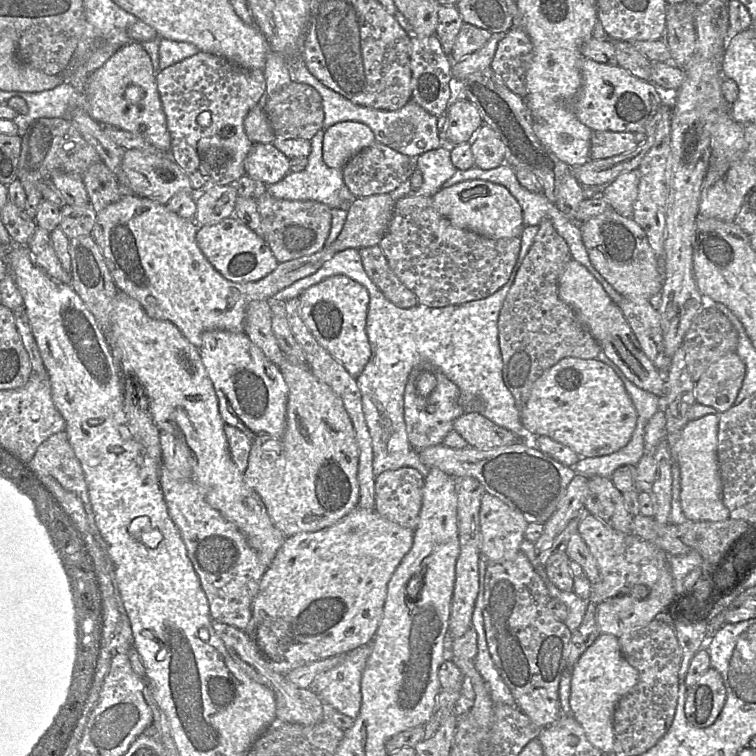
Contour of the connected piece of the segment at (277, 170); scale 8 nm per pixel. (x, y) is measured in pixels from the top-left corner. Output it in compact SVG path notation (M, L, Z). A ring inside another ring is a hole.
M254 143L244 163L246 174L266 185L282 180L290 172L289 159L272 144Z

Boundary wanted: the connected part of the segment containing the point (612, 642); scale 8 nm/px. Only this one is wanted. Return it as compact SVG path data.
M601 634L580 656L572 669L571 715L583 727L587 739L600 751L612 755L614 712L618 701L638 681L638 671L623 656L618 637Z

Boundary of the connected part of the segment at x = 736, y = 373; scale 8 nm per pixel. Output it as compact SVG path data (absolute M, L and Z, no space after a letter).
M731 352L712 363L695 384L697 403L723 413L735 404L742 387L746 367L737 352Z

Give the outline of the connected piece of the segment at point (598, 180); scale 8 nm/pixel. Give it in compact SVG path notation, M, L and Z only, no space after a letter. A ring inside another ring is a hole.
M651 118L643 127L648 140L637 144L636 148L606 159L589 159L581 166L571 166L574 178L582 186L606 186L620 174L637 170L643 157L653 145L655 118Z

